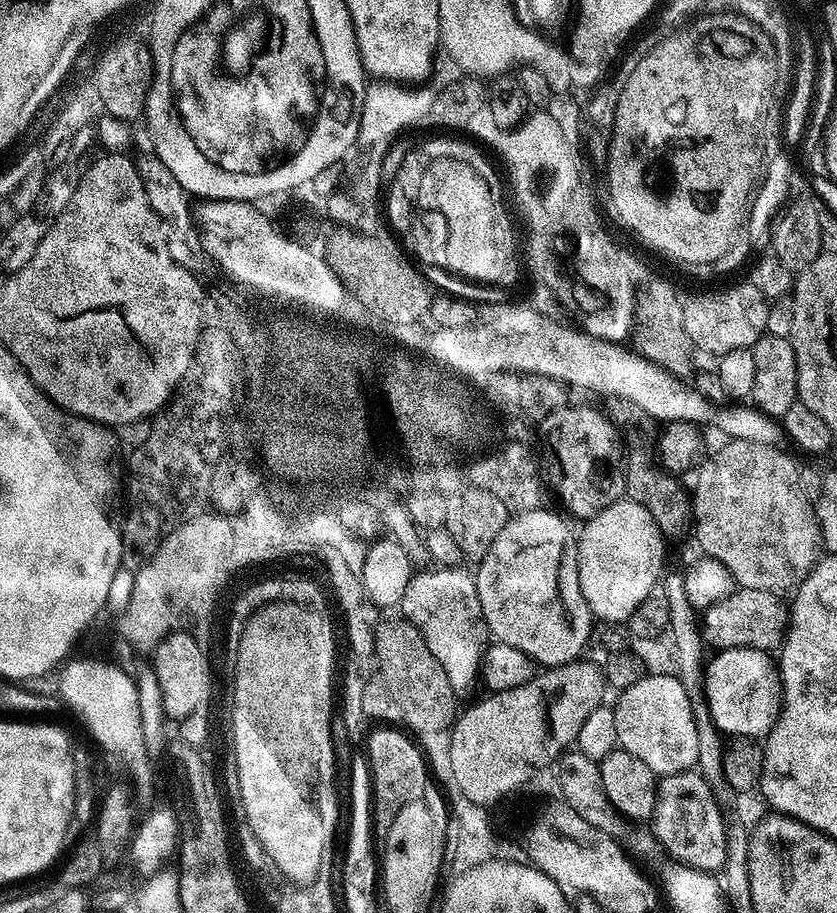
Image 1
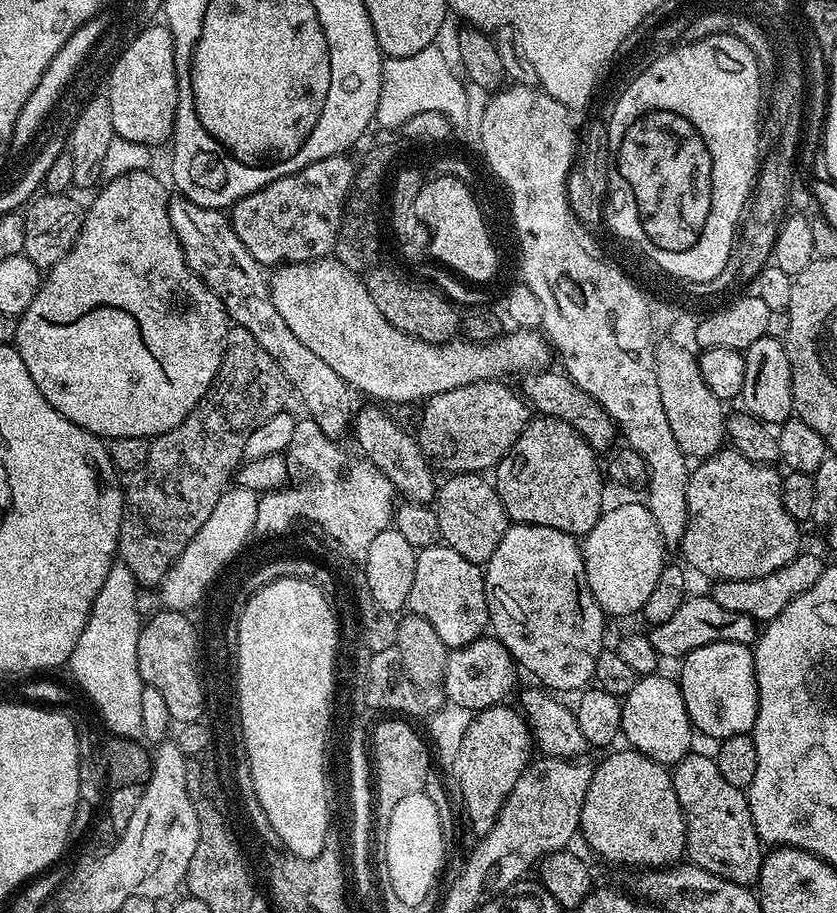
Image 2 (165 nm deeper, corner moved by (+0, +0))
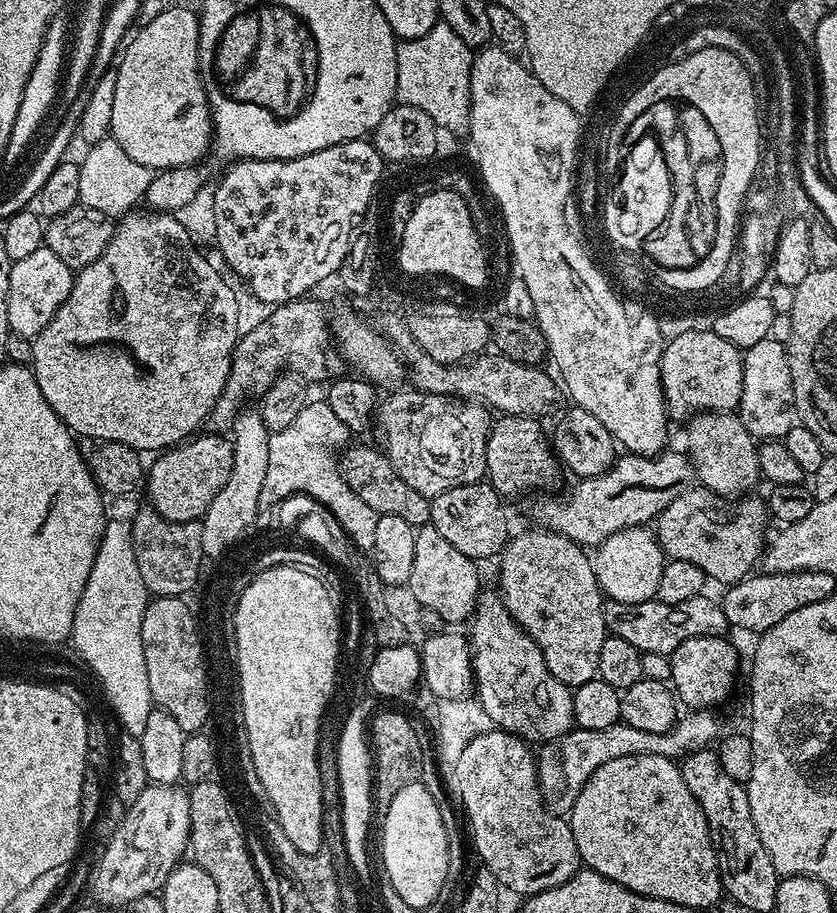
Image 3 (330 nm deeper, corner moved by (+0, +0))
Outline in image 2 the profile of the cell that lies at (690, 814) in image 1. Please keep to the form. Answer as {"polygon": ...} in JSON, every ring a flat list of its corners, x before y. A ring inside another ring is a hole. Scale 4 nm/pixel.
{"polygon":[[689,754,675,764,671,774,674,792,678,794,678,802,684,811,687,859,702,870,718,874,735,884,755,885,766,852,760,835,756,833,747,795,722,778,711,755]]}

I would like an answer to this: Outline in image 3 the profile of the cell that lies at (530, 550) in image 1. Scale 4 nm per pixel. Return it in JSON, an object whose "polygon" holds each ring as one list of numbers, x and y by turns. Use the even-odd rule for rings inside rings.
{"polygon":[[536,531,540,532,520,532,517,536,515,533,508,543,504,545,504,551,498,557,498,563,500,563,500,588,498,587,498,595,504,601,505,606,508,607,509,614,518,622,518,626,522,626,522,630,535,642,538,650,542,650,542,658,546,658,546,667,550,670,550,674,554,674,554,678,558,678,563,684,567,684,569,688,575,690,579,684,585,684,597,679,598,654,602,651,602,642,606,635,604,627,605,597,600,591,600,584,596,581,596,570,593,561,590,559,589,553,581,545,574,543,570,538,566,538,557,532]]}

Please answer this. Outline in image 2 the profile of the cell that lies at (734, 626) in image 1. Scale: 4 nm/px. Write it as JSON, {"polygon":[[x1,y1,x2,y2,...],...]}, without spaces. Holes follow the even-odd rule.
{"polygon":[[689,595,678,606,678,610,667,622,651,625,647,633,650,642,661,657,679,657,690,650,698,650,698,646,710,646,718,642,734,642,735,644,755,645,758,639,758,624,751,616,738,614,738,610,726,610,712,600,711,595]]}

